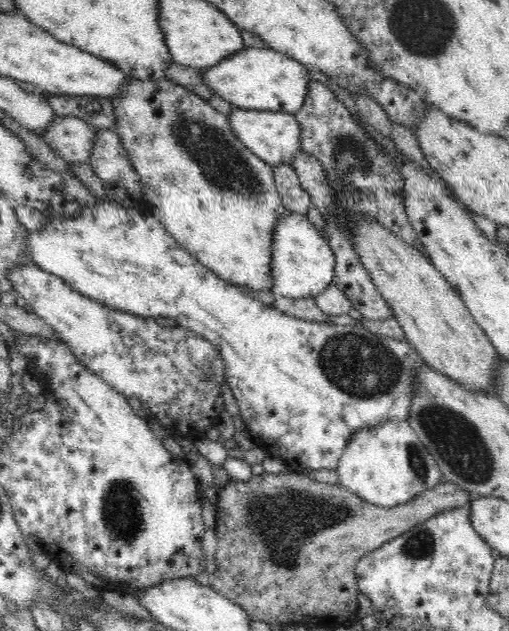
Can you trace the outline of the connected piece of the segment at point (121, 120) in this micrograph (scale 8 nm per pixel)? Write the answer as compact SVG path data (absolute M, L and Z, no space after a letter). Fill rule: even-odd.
M165 77L161 80L142 80L130 78L130 80L122 87L117 97L110 99L113 112L115 112L115 127L113 131L121 138L121 146L127 152L133 170L139 174L139 180L143 184L142 192L146 199L147 211L163 224L163 227L174 237L177 244L187 250L190 255L199 263L212 269L221 279L231 282L241 288L251 288L255 291L269 290L272 288L271 275L271 253L273 253L273 237L274 227L279 216L289 213L287 207L283 205L282 197L275 188L275 176L271 165L259 159L251 150L247 149L236 135L233 135L231 122L229 117L215 110L208 100L199 97L189 89L185 89L182 85L177 85L174 81L169 81Z

